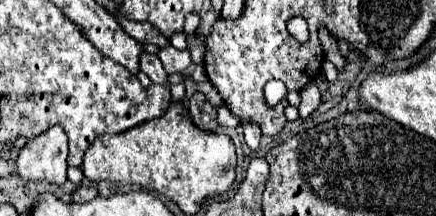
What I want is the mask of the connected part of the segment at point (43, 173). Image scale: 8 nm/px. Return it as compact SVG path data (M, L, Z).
M50 127L40 137L28 141L16 159L18 175L24 181L48 181L52 185L66 183L68 139L62 127Z

